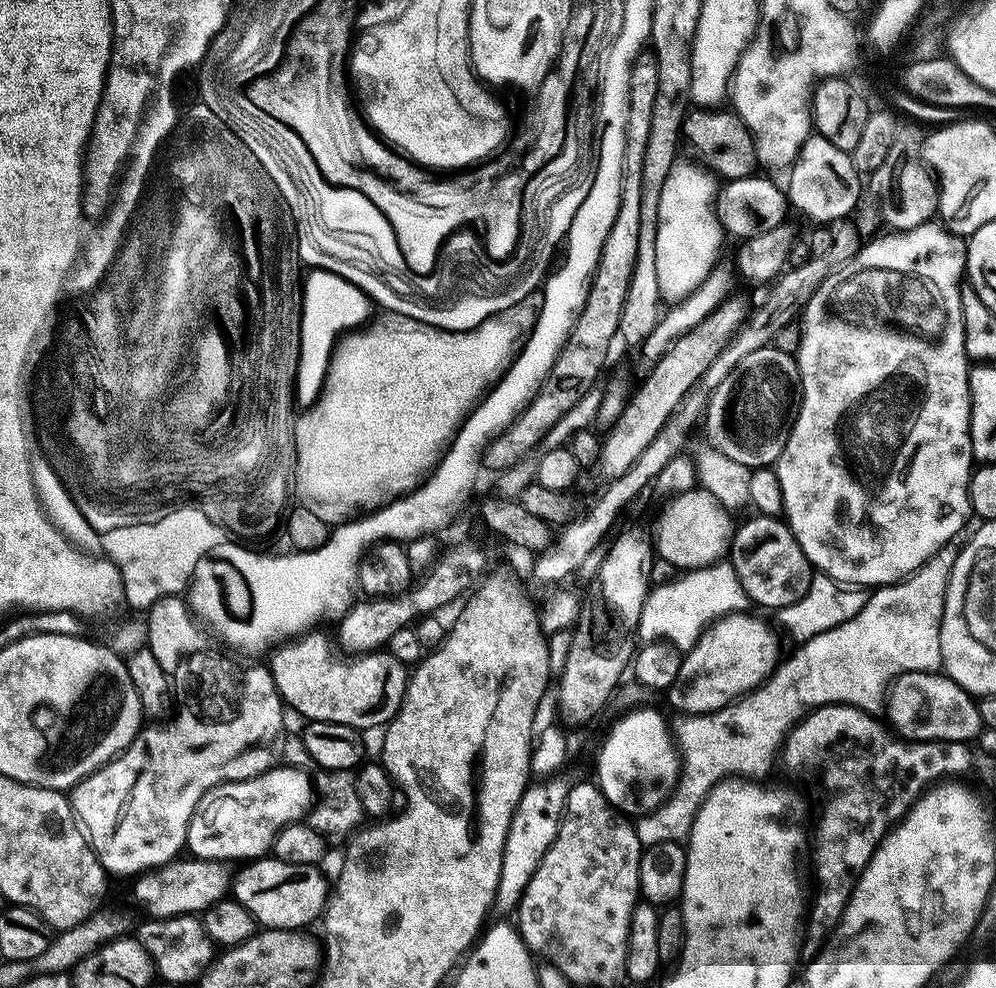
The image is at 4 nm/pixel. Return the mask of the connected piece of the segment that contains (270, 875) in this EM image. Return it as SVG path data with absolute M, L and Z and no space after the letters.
M261 858L245 863L241 868L244 869L235 873L230 892L238 903L246 906L246 910L250 910L250 914L256 919L257 925L263 926L265 929L304 930L309 927L307 924L311 920L319 921L321 919L330 899L330 880L328 884L327 878L319 872L321 869L317 865L291 864L275 858Z

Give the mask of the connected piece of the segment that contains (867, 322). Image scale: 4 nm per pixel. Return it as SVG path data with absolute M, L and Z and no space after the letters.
M940 222L914 226L905 232L892 230L887 234L889 236L880 236L869 244L867 241L838 274L831 275L818 286L816 293L802 308L804 333L800 336L800 349L794 352L800 368L800 413L774 465L776 477L782 486L783 515L788 529L794 534L798 546L802 546L813 569L843 586L881 586L903 580L918 571L944 544L956 540L968 516L973 515L972 499L968 493L968 484L974 471L970 438L972 399L968 385L970 361L964 345L964 311L960 297L962 281L966 276L966 244Z

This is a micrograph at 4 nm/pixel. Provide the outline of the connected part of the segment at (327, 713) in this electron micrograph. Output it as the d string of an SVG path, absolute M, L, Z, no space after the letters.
M313 630L271 653L270 671L281 701L305 721L340 723L366 730L387 725L400 711L410 679L409 669L387 650L357 655L349 664L339 664L320 630Z

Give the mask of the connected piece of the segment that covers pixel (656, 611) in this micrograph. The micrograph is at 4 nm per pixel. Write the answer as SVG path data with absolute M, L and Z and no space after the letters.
M717 562L706 568L694 568L683 573L681 580L669 584L657 583L649 591L642 606L638 636L641 641L667 640L676 648L687 650L698 642L705 628L717 623L720 617L744 614L750 601L731 562Z

